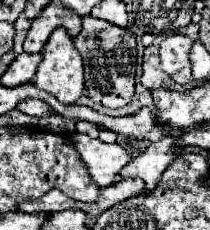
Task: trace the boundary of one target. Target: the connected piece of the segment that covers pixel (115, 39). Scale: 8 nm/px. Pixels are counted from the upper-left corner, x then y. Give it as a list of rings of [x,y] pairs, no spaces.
[[[84,16],[82,32],[74,38],[74,46],[78,48],[84,60],[84,76],[86,76],[86,94],[102,106],[122,108],[134,96],[134,76],[136,76],[136,36],[128,28],[116,28],[110,22]]]

